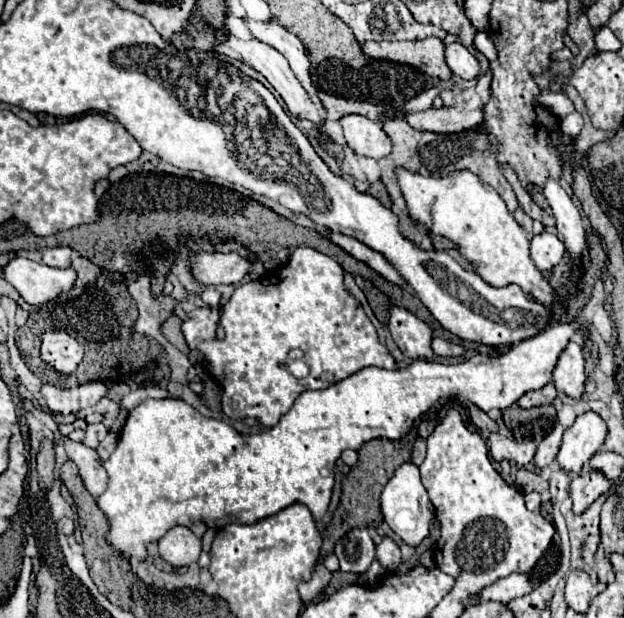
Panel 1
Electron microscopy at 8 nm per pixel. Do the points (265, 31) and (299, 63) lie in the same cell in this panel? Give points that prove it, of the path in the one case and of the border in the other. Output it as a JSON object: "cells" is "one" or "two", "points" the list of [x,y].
{"cells":"one","points":[[285,45]]}

